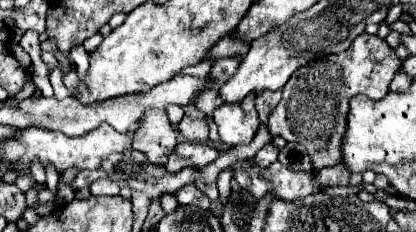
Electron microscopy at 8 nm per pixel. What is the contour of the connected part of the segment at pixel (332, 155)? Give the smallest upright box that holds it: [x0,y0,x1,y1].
[268,34,400,170]

